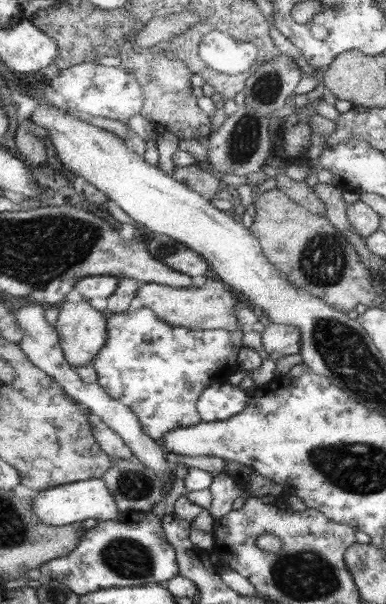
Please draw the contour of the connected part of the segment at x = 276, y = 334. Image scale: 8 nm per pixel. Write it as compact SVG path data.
M271 322L261 333L264 350L274 359L300 354L302 336L299 326Z

